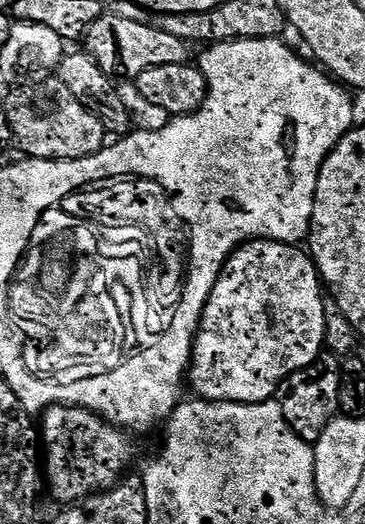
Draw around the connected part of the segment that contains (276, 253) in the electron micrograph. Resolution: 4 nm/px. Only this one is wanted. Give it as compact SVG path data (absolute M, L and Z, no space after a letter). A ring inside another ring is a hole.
M257 239L237 245L236 250L230 254L228 261L224 264L224 270L218 275L218 283L214 283L214 291L210 291L210 299L206 303L204 318L192 348L192 363L188 370L187 380L190 385L192 381L192 389L196 392L193 394L197 398L205 401L237 401L243 405L259 405L261 401L273 400L280 392L280 384L287 377L302 371L310 363L314 363L317 357L321 356L326 345L328 331L328 317L326 312L324 313L325 294L322 292L322 282L319 273L316 271L316 264L312 262L311 256L303 248L301 249L296 245L287 245L285 241Z

